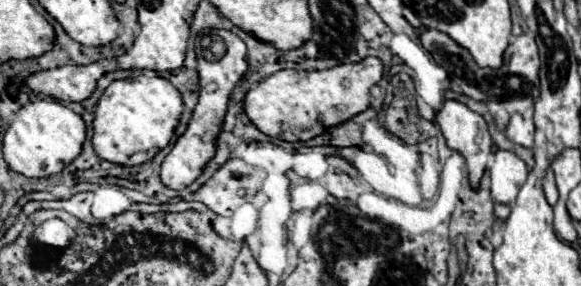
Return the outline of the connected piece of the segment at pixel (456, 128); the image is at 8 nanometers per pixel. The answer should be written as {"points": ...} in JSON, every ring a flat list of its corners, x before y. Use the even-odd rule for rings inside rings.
{"points":[[445,99,445,103,441,105,441,109,435,113,435,121,437,121,439,127,441,127,447,145,449,145,453,151,459,151,459,153,467,159,471,185,477,187,477,185,479,185,479,179,483,177,483,171,485,171,485,167,487,167,489,155,491,155,491,135,489,135,489,131,487,131,485,119,483,119,479,113,471,111,467,105,459,103,459,101]]}

